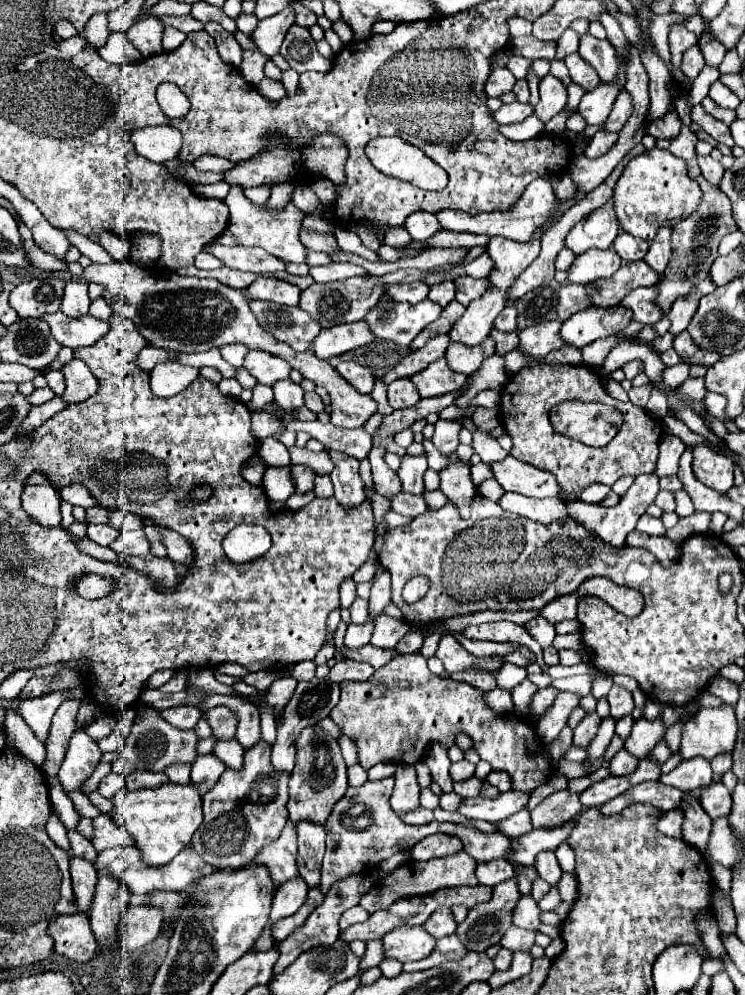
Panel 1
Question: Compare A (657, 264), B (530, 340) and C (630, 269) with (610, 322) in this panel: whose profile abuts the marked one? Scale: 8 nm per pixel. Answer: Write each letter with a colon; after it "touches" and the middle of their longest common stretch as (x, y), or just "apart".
A: apart
B: touches (560, 334)
C: touches (605, 305)

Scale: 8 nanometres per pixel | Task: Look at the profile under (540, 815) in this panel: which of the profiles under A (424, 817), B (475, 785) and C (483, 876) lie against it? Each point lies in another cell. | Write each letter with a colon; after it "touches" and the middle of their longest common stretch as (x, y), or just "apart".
A: apart
B: apart
C: apart

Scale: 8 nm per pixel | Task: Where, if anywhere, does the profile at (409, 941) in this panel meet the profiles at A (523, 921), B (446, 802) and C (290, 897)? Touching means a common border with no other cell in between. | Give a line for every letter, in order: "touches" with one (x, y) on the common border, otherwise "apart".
A: apart
B: apart
C: apart

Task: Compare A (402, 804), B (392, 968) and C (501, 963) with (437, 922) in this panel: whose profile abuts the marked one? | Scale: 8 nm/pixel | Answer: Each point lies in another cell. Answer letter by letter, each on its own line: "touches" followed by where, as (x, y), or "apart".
A: apart
B: apart
C: apart

